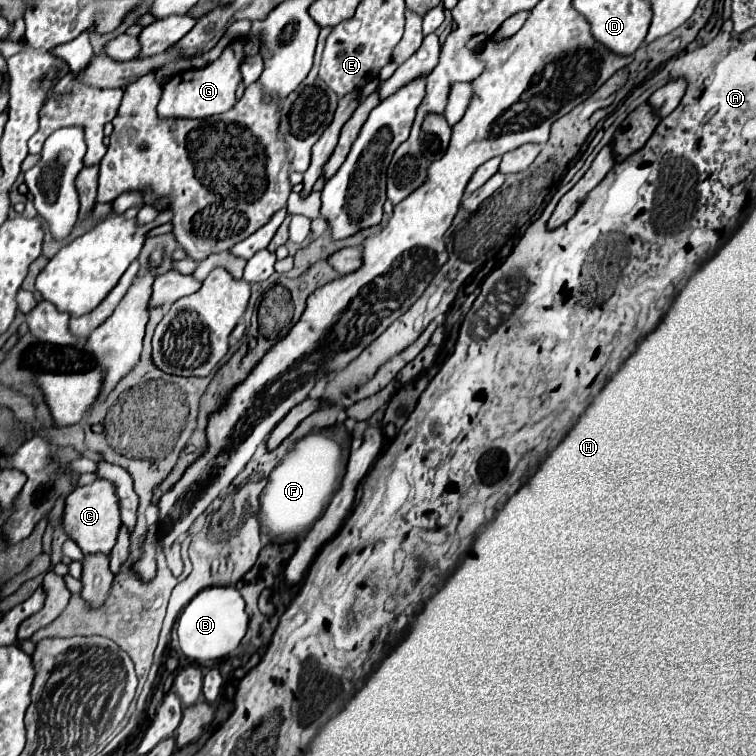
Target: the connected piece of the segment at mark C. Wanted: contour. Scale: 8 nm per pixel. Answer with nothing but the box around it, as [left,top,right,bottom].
[63,479,121,553]

